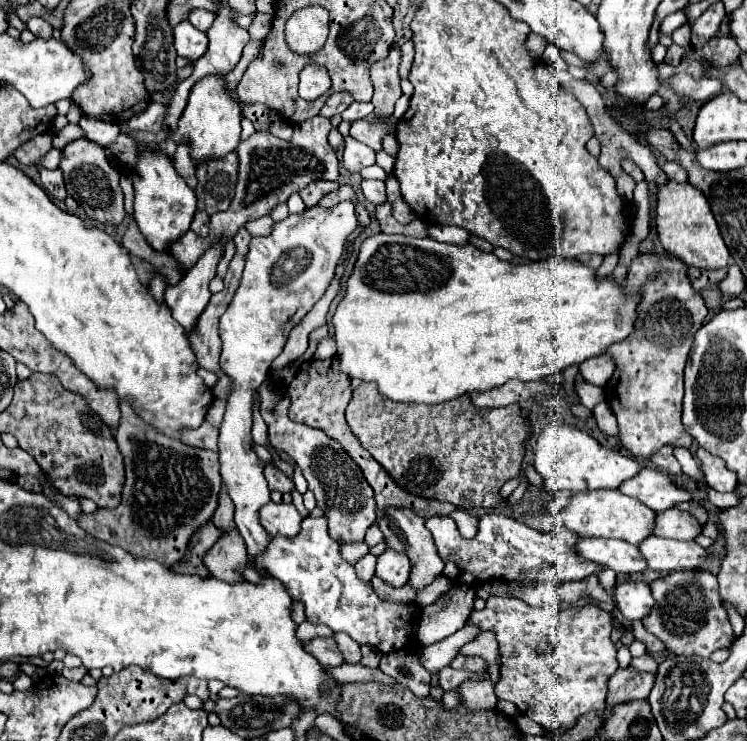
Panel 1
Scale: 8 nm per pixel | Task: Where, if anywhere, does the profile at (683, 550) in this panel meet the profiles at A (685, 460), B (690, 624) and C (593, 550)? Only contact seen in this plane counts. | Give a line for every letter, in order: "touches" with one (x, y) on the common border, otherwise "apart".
A: apart
B: touches (683, 570)
C: touches (643, 556)

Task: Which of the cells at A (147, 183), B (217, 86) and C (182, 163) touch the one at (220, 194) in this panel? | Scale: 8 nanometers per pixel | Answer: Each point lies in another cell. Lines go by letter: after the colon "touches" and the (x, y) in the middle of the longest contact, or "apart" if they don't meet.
A: touches (196, 199)
B: touches (216, 160)
C: touches (196, 177)

